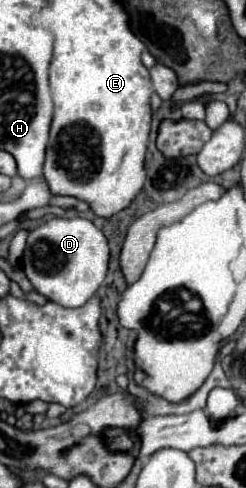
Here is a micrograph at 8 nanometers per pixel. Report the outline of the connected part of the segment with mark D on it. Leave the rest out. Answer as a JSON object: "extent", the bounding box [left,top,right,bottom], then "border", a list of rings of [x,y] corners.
{"extent":[20,217,108,307],"border":[[[54,217],[30,231],[20,265],[32,287],[48,301],[62,307],[80,307],[104,283],[108,257],[108,241],[92,221],[82,217]]]}

